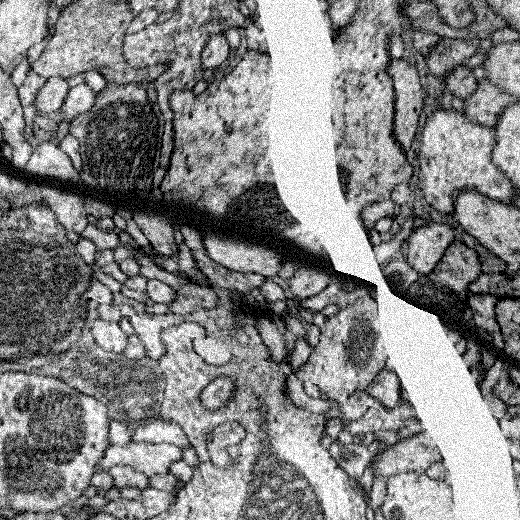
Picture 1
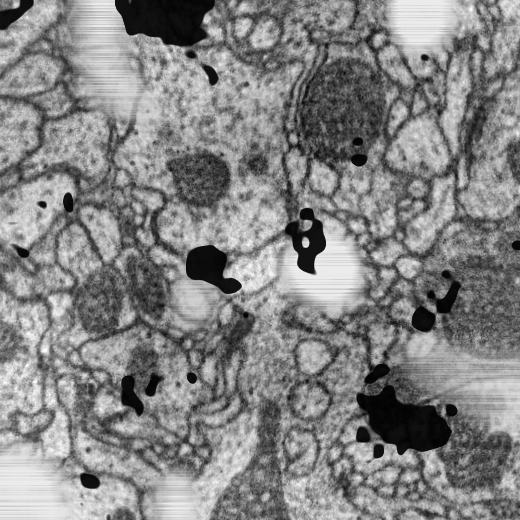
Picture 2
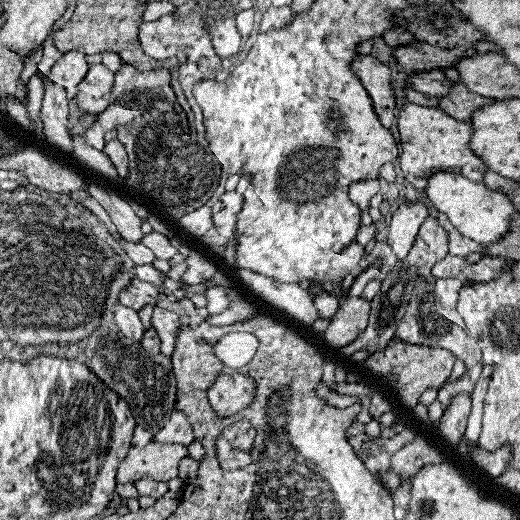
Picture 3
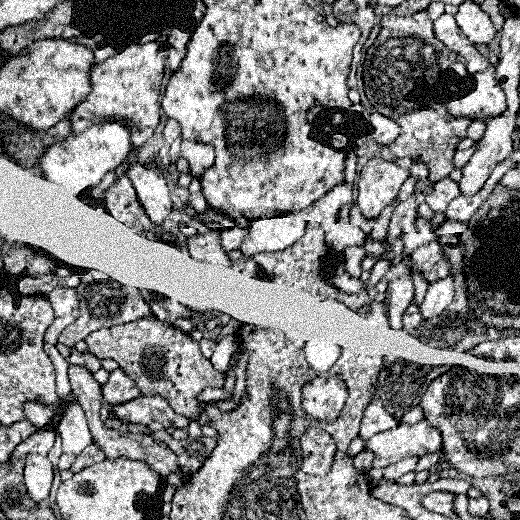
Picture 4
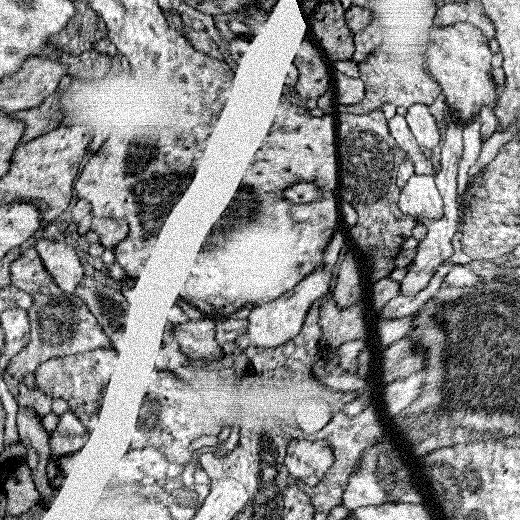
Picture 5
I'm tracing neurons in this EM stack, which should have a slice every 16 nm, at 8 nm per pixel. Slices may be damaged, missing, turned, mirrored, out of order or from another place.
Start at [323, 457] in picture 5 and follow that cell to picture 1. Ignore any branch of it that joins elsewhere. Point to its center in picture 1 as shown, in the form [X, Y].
[217, 394]

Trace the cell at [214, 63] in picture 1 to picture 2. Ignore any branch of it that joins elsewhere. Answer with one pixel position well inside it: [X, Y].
[263, 36]

